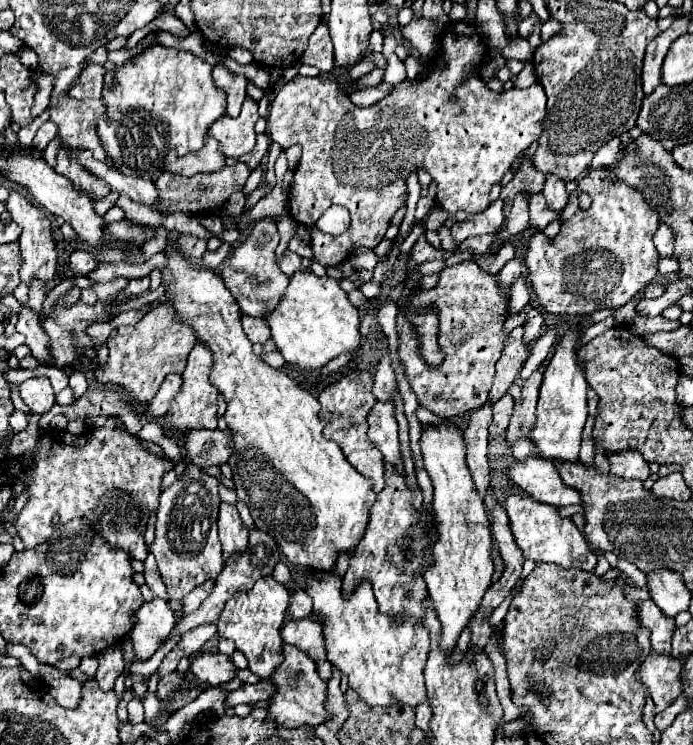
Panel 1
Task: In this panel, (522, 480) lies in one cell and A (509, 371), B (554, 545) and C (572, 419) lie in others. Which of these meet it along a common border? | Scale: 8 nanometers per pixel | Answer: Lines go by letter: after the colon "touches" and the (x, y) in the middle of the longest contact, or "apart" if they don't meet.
A: apart
B: touches (538, 500)
C: touches (544, 458)

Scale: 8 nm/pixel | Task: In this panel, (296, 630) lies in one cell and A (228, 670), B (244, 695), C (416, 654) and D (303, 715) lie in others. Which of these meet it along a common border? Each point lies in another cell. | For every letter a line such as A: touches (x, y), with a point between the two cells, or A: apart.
A: apart
B: apart
C: touches (324, 639)
D: touches (309, 658)

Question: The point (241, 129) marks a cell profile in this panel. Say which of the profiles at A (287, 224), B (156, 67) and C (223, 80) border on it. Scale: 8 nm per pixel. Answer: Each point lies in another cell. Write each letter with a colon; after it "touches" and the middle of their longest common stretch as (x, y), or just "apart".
A: apart
B: touches (213, 123)
C: touches (240, 110)

